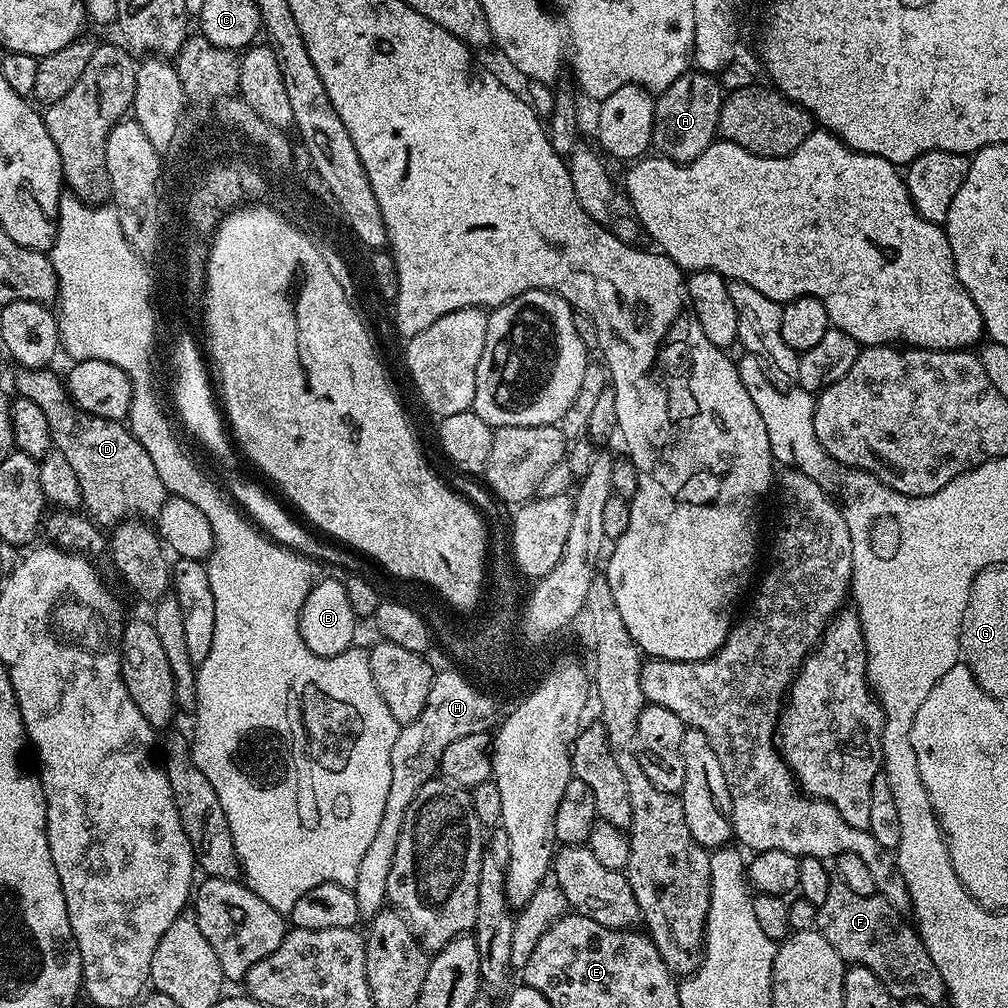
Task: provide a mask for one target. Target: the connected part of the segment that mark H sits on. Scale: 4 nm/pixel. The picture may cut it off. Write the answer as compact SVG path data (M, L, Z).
M437 671L433 675L422 714L418 714L414 722L403 725L394 742L394 750L390 754L390 794L386 794L382 826L378 826L378 834L358 870L354 889L361 917L371 918L385 907L388 899L386 882L390 878L390 866L394 866L394 850L402 834L402 822L406 822L406 810L410 810L410 802L414 802L418 790L437 775L446 748L452 742L458 742L458 738L466 738L475 732L488 732L497 723L495 702L482 689L475 688L471 684L473 681L461 672Z

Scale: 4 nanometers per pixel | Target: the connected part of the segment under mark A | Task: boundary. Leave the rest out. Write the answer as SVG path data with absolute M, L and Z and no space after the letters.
M689 70L683 72L664 92L655 97L653 110L653 136L651 147L659 155L672 160L675 164L688 164L694 158L698 158L709 146L714 143L720 127L720 111L724 105L725 89L720 89L720 84L715 75L710 72Z

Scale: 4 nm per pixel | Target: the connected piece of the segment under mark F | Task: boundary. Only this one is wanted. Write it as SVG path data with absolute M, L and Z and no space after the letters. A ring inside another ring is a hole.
M833 878L825 900L816 909L814 928L838 950L845 965L861 964L874 970L893 1001L921 1000L929 1006L943 1005L946 993L942 974L938 974L938 966L934 966L919 932L904 919L884 896L858 894L849 890L846 882Z

